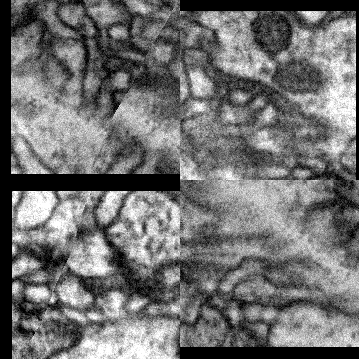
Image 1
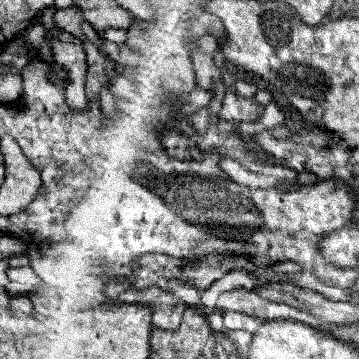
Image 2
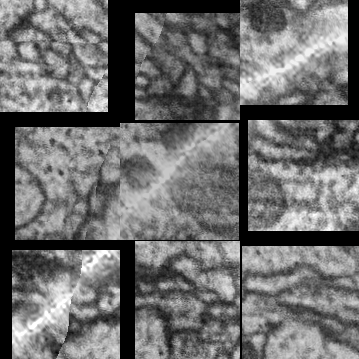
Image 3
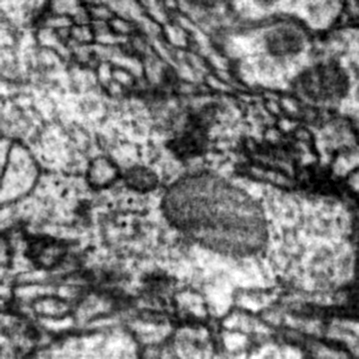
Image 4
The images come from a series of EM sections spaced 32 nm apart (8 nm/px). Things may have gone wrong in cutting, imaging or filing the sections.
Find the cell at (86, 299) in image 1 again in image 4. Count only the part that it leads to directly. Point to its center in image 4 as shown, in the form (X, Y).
(53, 308)

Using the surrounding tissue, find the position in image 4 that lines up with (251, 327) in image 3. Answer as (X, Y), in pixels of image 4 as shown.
(234, 342)

